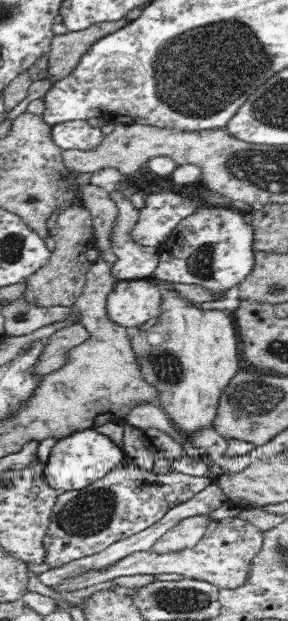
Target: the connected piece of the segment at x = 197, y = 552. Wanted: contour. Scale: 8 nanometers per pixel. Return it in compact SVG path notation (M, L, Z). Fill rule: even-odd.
M224 518L220 521L212 521L202 540L192 548L186 548L186 550L179 550L179 552L171 554L156 554L152 550L140 550L106 569L89 571L80 577L68 578L52 590L54 592L69 592L118 576L137 576L138 574L178 574L186 579L194 578L209 582L219 589L234 590L248 580L253 559L262 550L264 536L265 532L262 532L260 528L256 528L254 524L250 524L246 520L240 520L240 518Z

